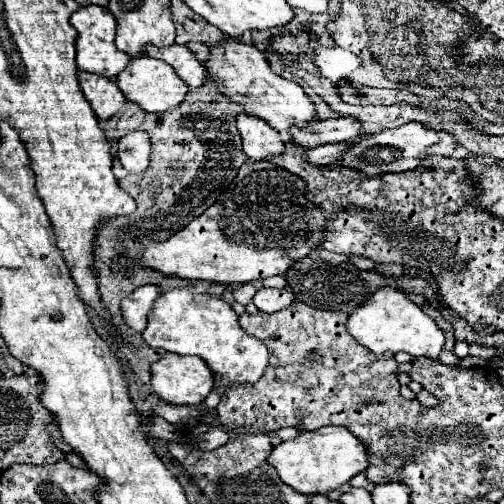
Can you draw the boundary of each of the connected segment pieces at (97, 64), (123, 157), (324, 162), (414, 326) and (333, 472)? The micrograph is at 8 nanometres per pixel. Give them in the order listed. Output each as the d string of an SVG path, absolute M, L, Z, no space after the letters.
M84 6L72 14L70 24L78 32L78 40L76 40L76 66L78 66L78 70L92 72L92 74L106 76L106 78L116 78L126 68L126 64L130 62L130 56L126 56L126 52L120 52L114 44L116 20L108 12L108 8Z
M130 132L118 142L118 160L128 172L144 172L150 158L150 138L146 132Z
M338 142L338 144L324 144L312 150L306 150L306 160L314 166L330 166L342 152L346 152L352 142Z
M378 288L366 304L358 306L346 322L346 330L350 336L368 348L374 354L384 354L384 352L408 352L410 356L428 356L428 358L438 358L438 354L444 348L444 332L436 326L432 318L428 318L422 308L418 308L414 302L404 292L398 292L394 288Z
M324 426L314 432L300 432L294 440L278 444L268 456L268 464L276 468L280 480L292 486L300 494L326 494L338 490L350 482L352 476L360 474L368 466L366 448L358 442L350 430L340 426Z

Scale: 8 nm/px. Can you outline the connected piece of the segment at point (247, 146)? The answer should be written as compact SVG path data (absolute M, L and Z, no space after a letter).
M240 114L236 120L236 128L242 138L242 152L250 160L272 160L274 156L280 156L284 152L282 136L264 120Z

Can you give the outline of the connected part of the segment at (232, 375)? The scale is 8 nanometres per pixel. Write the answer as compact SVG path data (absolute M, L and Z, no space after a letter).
M174 288L158 296L148 314L148 328L142 332L142 338L152 348L192 354L206 360L208 368L218 378L220 396L226 394L228 386L258 382L268 366L268 348L240 328L238 316L230 304L216 296L194 294L190 288Z

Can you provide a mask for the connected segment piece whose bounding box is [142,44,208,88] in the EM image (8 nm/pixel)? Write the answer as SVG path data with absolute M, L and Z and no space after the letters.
M172 44L170 48L150 46L142 54L150 56L150 58L158 58L158 60L170 64L176 70L176 74L184 80L184 84L188 84L190 88L198 88L208 80L206 78L206 68L202 66L202 62L186 46L178 46L178 44Z

